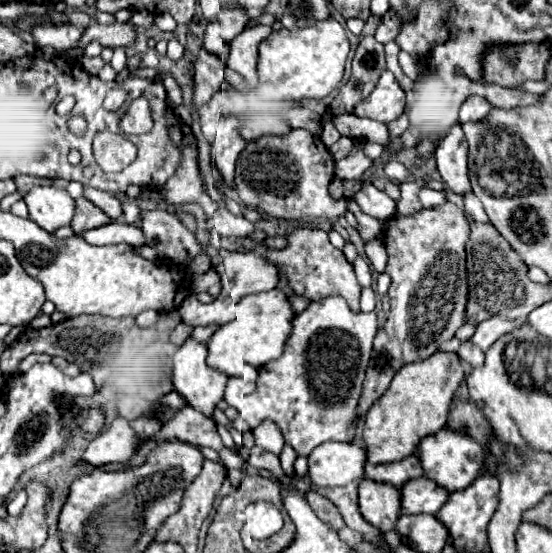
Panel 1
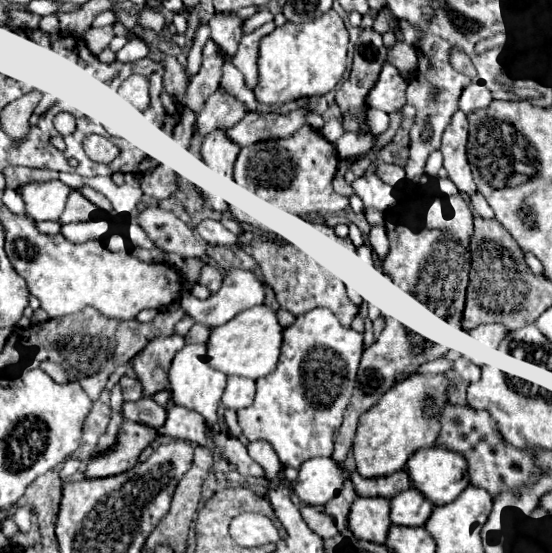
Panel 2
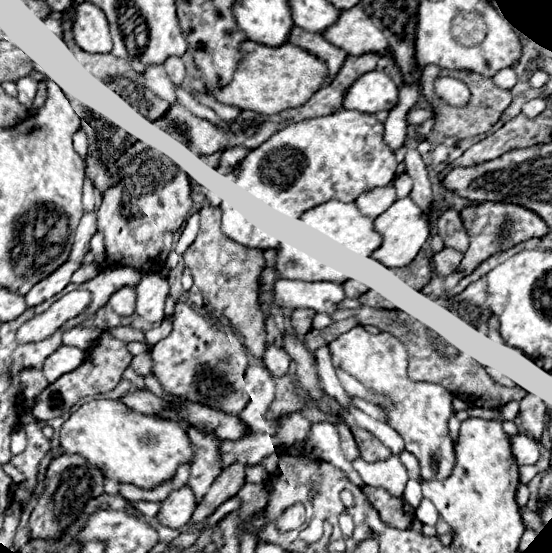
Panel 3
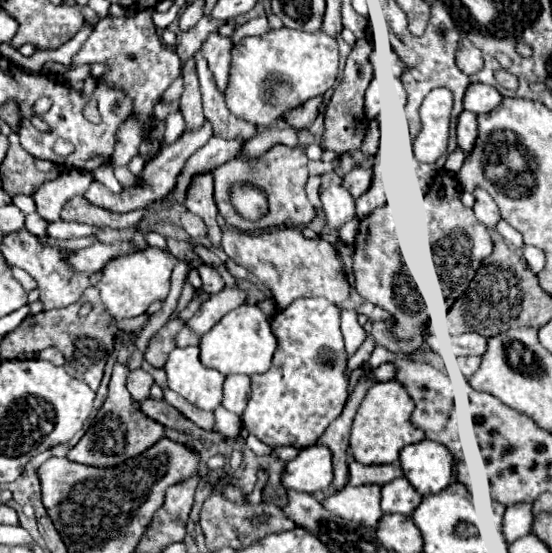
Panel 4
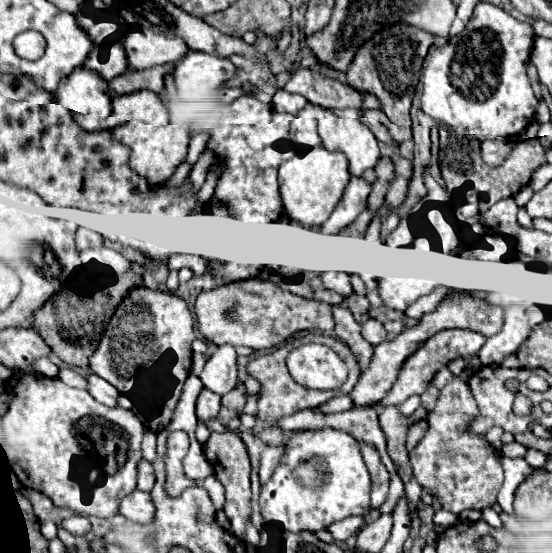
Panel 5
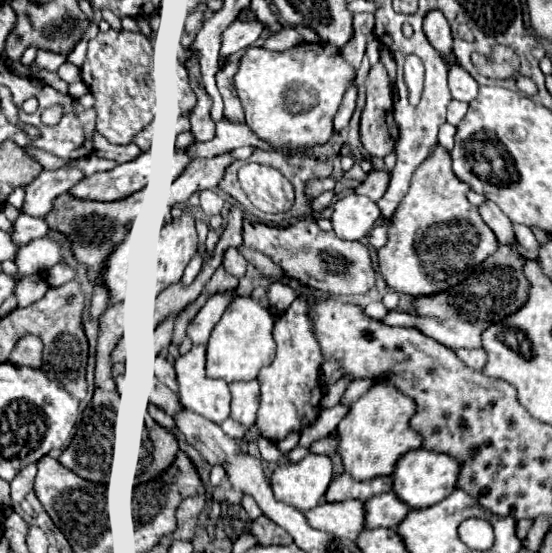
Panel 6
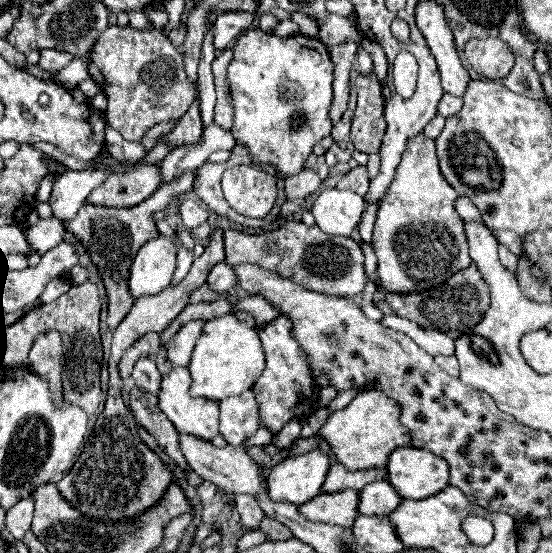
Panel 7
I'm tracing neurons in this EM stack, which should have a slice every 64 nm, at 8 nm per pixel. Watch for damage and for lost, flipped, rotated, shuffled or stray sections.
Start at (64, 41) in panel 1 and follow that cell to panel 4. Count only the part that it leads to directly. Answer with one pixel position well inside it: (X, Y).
(5, 26)

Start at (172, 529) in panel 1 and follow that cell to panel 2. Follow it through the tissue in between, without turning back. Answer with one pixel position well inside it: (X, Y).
(172, 530)

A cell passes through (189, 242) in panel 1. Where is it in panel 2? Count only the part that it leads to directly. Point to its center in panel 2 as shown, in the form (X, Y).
(160, 226)

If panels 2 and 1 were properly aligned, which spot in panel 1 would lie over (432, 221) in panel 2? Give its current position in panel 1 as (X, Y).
(428, 231)

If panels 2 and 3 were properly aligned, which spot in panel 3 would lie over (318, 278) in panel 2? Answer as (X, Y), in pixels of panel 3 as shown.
(212, 258)

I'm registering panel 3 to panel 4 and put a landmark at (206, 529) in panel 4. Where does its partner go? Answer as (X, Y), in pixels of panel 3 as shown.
(497, 110)

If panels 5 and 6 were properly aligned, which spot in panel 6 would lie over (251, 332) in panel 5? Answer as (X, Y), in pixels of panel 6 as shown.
(319, 243)

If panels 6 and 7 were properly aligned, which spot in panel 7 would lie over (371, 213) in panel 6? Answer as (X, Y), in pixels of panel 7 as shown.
(356, 208)

